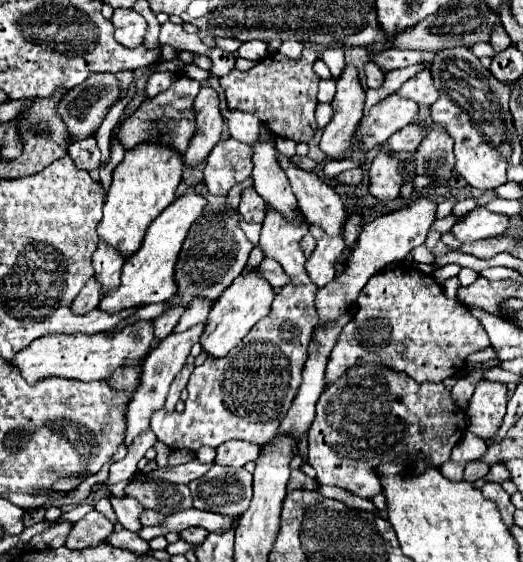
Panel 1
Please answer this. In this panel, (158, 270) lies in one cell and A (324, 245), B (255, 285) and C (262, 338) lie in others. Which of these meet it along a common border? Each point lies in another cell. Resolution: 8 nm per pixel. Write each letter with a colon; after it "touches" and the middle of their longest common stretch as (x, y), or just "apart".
A: apart
B: apart
C: apart

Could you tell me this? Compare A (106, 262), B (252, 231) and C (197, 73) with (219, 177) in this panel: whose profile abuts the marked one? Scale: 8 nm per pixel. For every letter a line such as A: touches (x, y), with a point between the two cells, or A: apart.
A: apart
B: apart
C: apart

